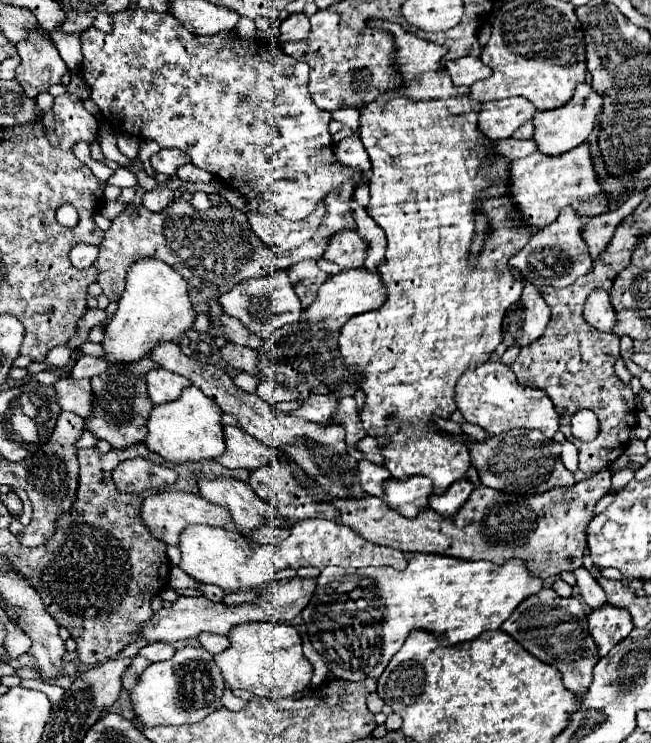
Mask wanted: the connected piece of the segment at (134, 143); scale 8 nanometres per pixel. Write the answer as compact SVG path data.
M120 133L118 135L118 149L122 155L126 155L128 159L136 159L138 157L138 139L134 135L126 135Z

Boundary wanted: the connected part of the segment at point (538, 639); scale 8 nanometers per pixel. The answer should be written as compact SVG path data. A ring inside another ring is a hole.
M542 589L536 595L524 599L524 603L520 603L520 607L516 607L516 611L504 621L502 629L534 657L556 667L562 673L566 689L576 695L588 693L592 669L598 661L598 645L588 631L586 613L578 599L564 599L558 597L554 589Z

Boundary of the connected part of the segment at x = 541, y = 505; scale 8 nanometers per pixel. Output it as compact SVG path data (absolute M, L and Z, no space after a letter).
M290 461L288 465L292 467L296 481L306 489L310 497L334 505L338 511L336 521L348 525L366 541L402 547L402 551L412 553L440 553L470 561L486 559L492 563L504 563L506 559L518 557L524 559L528 563L528 569L540 579L558 575L562 571L572 571L582 565L582 553L586 547L584 527L590 523L600 497L610 491L608 469L598 471L590 479L578 481L572 487L556 487L548 493L528 497L506 495L502 491L480 485L472 491L468 503L460 509L460 515L456 515L456 519L440 519L440 515L436 515L436 511L432 509L424 509L418 513L418 517L408 519L392 511L380 497L368 493L360 499L332 497L294 461Z

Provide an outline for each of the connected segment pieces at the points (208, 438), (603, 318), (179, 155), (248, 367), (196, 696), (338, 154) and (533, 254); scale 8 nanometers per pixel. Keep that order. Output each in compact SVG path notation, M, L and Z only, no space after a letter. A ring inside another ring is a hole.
M186 387L176 401L156 405L148 419L148 449L160 453L168 461L204 461L216 459L226 451L222 409L200 389Z
M594 291L588 299L586 299L586 307L584 307L584 319L596 327L602 333L612 333L614 325L616 325L616 311L610 303L610 297L606 291Z
M160 149L156 155L152 155L150 163L152 163L154 171L166 173L166 175L172 177L172 175L176 173L176 169L178 169L180 165L190 163L190 159L188 159L188 155L184 155L180 149Z
M226 343L222 349L220 349L220 355L222 359L240 369L240 371L246 371L246 373L252 373L252 375L258 375L256 373L256 363L258 363L258 353L248 349L248 347L242 347L242 345L234 345L234 343Z
M184 647L174 653L172 659L152 663L138 679L130 693L134 713L146 725L186 725L198 723L212 711L222 707L226 683L222 671L214 663L212 653L204 647Z
M352 133L350 137L338 141L334 145L334 157L346 167L360 169L364 175L370 173L370 159L368 159L368 153L366 153L358 133Z
M574 211L560 213L552 225L536 231L530 237L530 241L512 257L512 265L520 269L526 281L536 283L536 287L572 285L580 275L586 275L592 269L592 259L586 253L586 241L582 237L582 229L584 229L584 217L580 217Z

